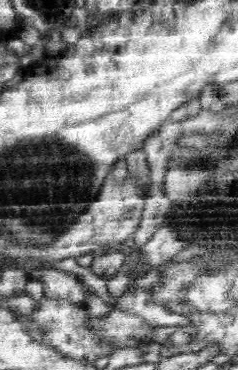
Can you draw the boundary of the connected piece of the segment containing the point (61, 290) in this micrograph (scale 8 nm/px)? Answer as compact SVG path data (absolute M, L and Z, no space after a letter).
M45 266L39 270L32 271L28 273L31 279L40 279L43 285L44 297L48 298L60 298L66 299L71 303L77 302L86 302L86 298L88 298L88 290L86 290L86 286L76 278L74 274L66 274L66 272L62 272L60 270L46 268Z

